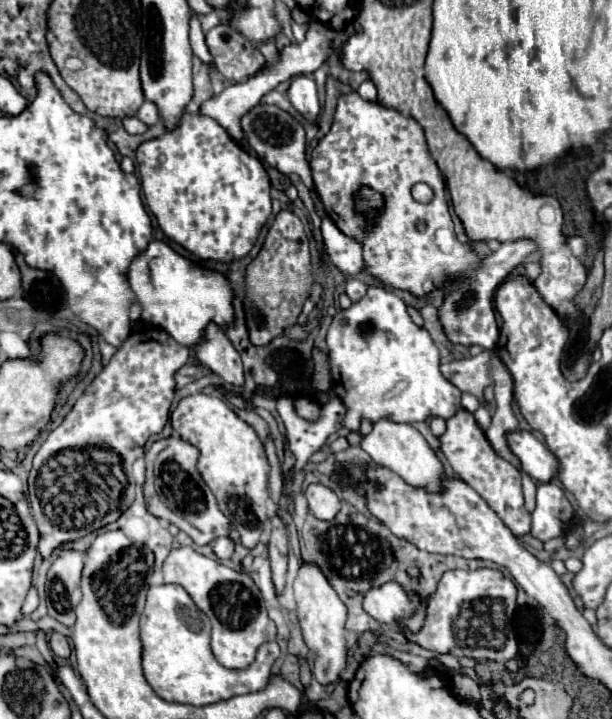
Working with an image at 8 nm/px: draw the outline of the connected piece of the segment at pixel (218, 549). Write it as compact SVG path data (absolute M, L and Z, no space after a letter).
M218 538L214 540L214 554L224 560L224 558L230 558L234 552L234 542L230 538Z

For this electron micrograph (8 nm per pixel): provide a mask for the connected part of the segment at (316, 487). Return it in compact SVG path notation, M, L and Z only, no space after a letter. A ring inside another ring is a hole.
M310 484L304 492L310 512L318 518L318 520L332 520L338 510L340 510L340 500L334 494L334 490L322 486L322 484Z

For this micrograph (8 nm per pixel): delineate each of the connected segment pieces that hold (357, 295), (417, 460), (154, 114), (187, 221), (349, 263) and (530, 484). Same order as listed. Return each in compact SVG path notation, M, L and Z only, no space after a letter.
M348 278L346 280L346 294L350 296L352 302L360 300L366 294L366 290L368 290L368 286L364 282L360 282L358 278Z
M380 420L380 422L374 424L372 432L368 436L364 436L360 446L370 454L370 458L376 464L390 468L410 486L424 488L430 494L438 494L440 490L444 490L444 486L442 486L442 480L446 480L444 466L438 460L438 456L434 454L434 450L430 448L430 444L424 440L424 436L414 426L396 424L396 422L390 422L390 420Z
M144 102L138 110L138 120L142 120L148 128L154 126L158 122L158 110L156 110L156 104L152 102Z
M184 114L176 130L138 148L138 168L148 208L162 232L200 260L232 262L246 256L272 212L270 180L262 162L246 154L208 116Z
M330 218L322 220L322 236L326 252L338 270L342 270L348 276L356 276L364 268L362 246L354 238L342 234Z
M522 474L522 480L524 480L524 500L526 500L526 510L532 512L532 510L534 510L534 496L536 496L536 482L534 482L528 474Z

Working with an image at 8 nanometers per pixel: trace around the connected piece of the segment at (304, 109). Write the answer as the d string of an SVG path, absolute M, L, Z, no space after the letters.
M296 76L290 90L288 98L292 106L310 122L316 122L320 116L320 102L318 102L318 92L316 92L316 82L308 76Z

